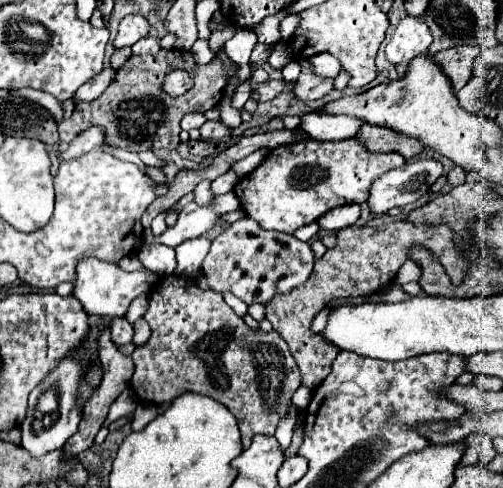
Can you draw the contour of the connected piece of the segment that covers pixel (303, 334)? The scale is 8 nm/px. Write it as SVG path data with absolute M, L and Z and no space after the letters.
M393 220L383 226L353 224L339 230L337 238L339 238L337 246L327 250L315 262L313 274L309 276L309 282L305 282L305 286L299 286L289 294L281 294L273 298L273 302L265 306L267 320L289 344L291 354L301 370L303 386L307 388L317 388L325 380L325 376L331 372L331 364L335 356L339 354L337 346L327 342L319 332L311 332L313 318L331 300L351 298L351 296L369 296L387 288L395 280L397 270L411 256L413 248L425 248L431 254L435 254L455 284L463 282L465 274L471 268L467 254L457 250L457 244L453 242L453 230L449 224L433 226L433 224L413 224L407 220Z

